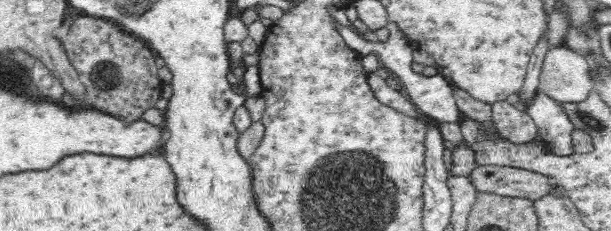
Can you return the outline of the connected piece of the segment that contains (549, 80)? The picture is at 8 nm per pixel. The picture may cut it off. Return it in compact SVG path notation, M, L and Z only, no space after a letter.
M565 46L549 49L541 67L539 91L556 102L581 102L593 89L588 72L582 53Z

